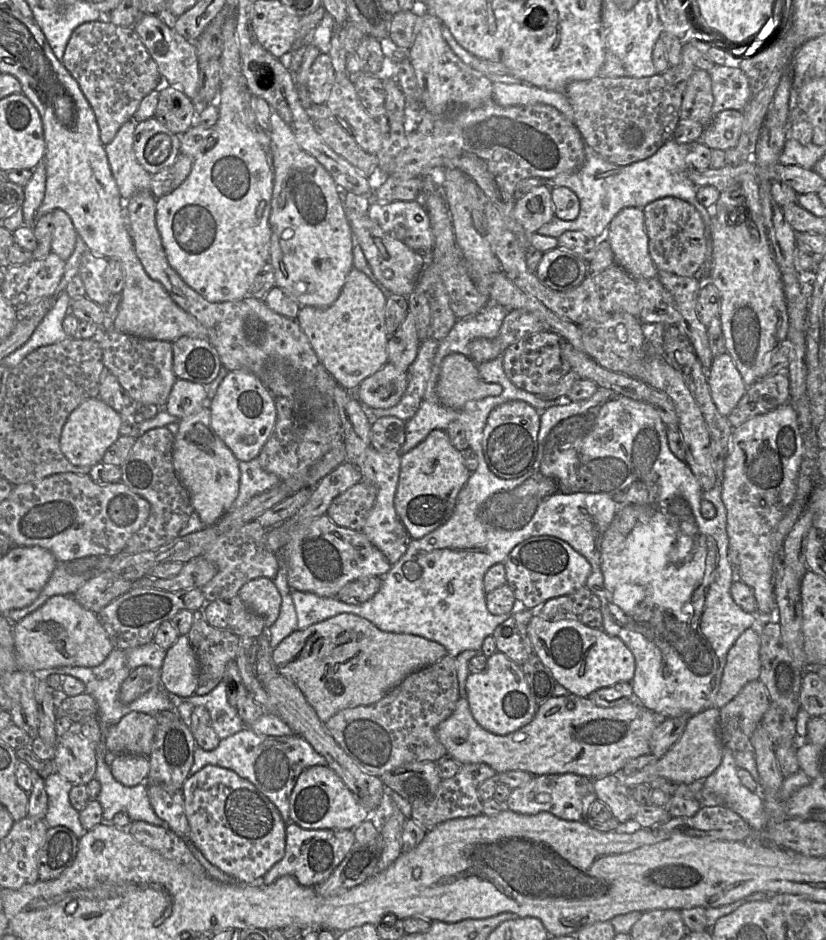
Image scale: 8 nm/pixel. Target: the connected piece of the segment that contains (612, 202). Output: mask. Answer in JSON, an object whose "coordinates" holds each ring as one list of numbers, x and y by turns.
{"coordinates":[[674,139,667,140,652,156,628,165,617,165,606,161,589,145,585,144,585,164,577,172,561,173,546,180,547,185,562,186,571,189,578,197,580,209,573,220,563,220,556,216,537,231,538,234,558,238,566,231,581,231,590,238,600,240,614,218,623,208,643,208,650,202,667,196,676,197,692,204,700,213,705,225,708,260,697,275,700,279,710,281,712,260,711,210,704,207,696,197,697,186,688,178,687,155,692,144,679,144]]}

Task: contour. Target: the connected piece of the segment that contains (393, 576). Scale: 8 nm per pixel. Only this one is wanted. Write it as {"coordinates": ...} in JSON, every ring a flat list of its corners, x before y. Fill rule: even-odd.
{"coordinates":[[489,302,481,311,468,317,457,320,448,335,439,342,436,354,432,363,430,377,426,384,425,393,421,405,416,414,405,422,405,442,400,449,403,455,420,444,433,430,446,430,452,421,459,421,465,428,469,447,476,453,478,458,477,469,470,474,466,484,459,492,456,505,451,517,440,527,428,533,421,539,412,539,407,551,392,565,390,571,382,577,382,584,379,591,367,602,360,605,346,604,337,597,320,597,309,592,291,591,291,597,297,614,297,630,305,628,332,618,342,613,355,614,367,619,378,629,385,632,398,634,412,634,424,637,428,640,438,642,445,647,448,656,456,658,465,650,480,652,484,639,492,636,497,626,502,624,510,614,492,615,485,603,483,579,487,570,498,563,504,563,510,551,519,543,535,536,552,536,563,540,569,544,576,552,582,555,590,564,591,573,587,578,585,587,600,601,600,612,602,615,601,629,610,636,619,638,631,651,635,660,635,671,632,681,634,700,645,708,655,712,660,718,692,716,704,709,714,705,726,662,726,656,737,638,747,628,752,627,755,618,753,613,743,611,732,599,730,587,737,577,735,569,728,558,728,536,726,532,726,508,721,498,721,485,715,484,710,490,703,490,697,478,685,461,678,459,669,449,667,441,667,426,662,421,658,412,650,405,637,401,610,389,598,387,597,391,588,399,582,401,570,401,566,398,556,400,546,400,542,396,532,394,516,387,506,376,503,369,503,354,491,361,477,365,480,377,486,383,497,383,502,387,499,396,490,396,481,400,469,401,460,409,453,409,442,405,436,393,436,386,440,374,441,363,447,355,459,353,469,357,469,344,477,338,491,339,498,335,503,319,508,310,495,302],[513,400,520,400,528,403,540,412,540,427,537,437,537,456,532,468,523,476,516,479,503,479,495,475,487,466,483,450,482,439,483,430,490,412,497,406],[701,501,711,502,716,510,715,516,706,519,701,515]]}

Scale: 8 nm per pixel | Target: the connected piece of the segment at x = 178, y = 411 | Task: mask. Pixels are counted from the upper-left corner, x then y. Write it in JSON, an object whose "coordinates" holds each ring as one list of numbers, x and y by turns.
{"coordinates":[[177,379,169,394,166,411,182,419,194,414,202,407,209,407,211,401,207,399,205,385]]}

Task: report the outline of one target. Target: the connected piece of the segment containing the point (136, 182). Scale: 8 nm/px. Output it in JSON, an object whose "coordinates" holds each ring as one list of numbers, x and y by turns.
{"coordinates":[[135,119,127,121,118,131,113,141,105,146,112,175,117,183,120,194,128,201,134,194,142,190,150,190,152,175,137,161,133,144,137,122]]}

